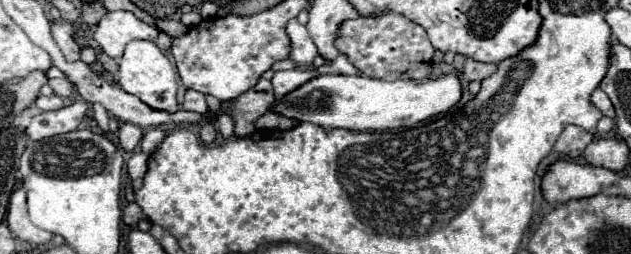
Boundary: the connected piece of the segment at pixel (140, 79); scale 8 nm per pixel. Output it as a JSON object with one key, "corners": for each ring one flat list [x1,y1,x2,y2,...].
{"corners":[[130,41,126,45,124,55,120,59,118,85,130,95,138,95,138,99,142,99,142,103,146,103,148,107,154,107,156,111,170,111,170,113,180,111,180,105,176,101,178,77,174,73,172,63,156,47,154,41]]}

